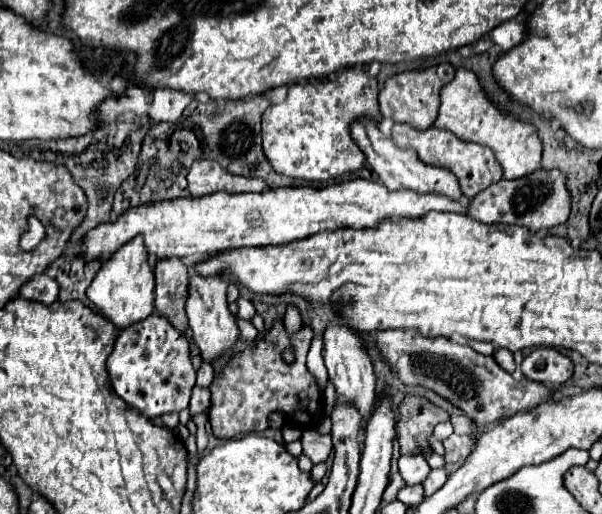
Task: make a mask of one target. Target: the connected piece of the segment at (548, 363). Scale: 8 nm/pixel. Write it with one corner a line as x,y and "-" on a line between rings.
535,348
521,364
525,378
547,386
561,386
573,376
573,362
555,348

